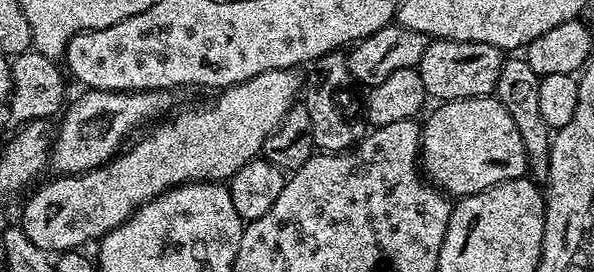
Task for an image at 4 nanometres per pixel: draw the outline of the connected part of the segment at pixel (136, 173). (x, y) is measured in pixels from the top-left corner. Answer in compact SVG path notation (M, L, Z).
M292 68L267 70L255 78L244 80L242 84L233 84L230 88L218 91L214 95L217 97L202 108L189 108L181 113L178 111L172 118L154 123L148 131L138 135L124 151L105 164L100 164L98 168L80 172L77 176L58 175L53 178L57 180L43 185L26 202L19 227L25 231L27 238L31 238L31 242L35 242L35 246L47 253L71 252L80 249L83 246L80 244L85 244L88 240L100 241L101 237L129 219L141 205L163 195L170 188L178 188L181 184L228 181L239 170L239 166L258 159L261 144L276 132L283 114L287 114L289 107L298 99L303 80L297 74Z

